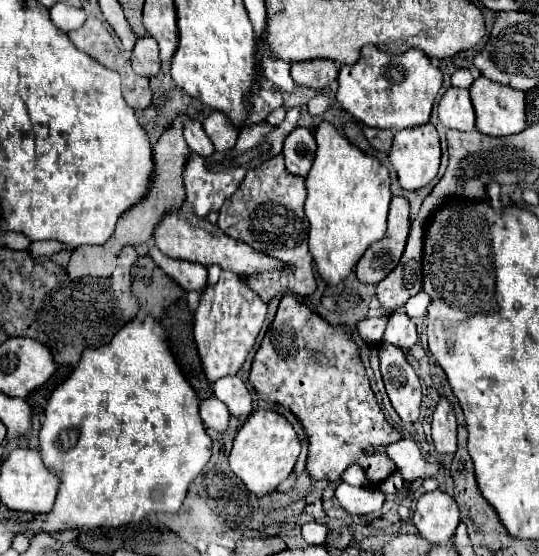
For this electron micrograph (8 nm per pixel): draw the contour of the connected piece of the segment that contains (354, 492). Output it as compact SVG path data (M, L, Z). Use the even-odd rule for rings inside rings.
M341 482L337 486L335 496L337 496L341 508L353 518L379 512L383 508L383 502L385 502L385 494L379 488L365 490L365 488L355 488L351 484L345 484L345 482Z

